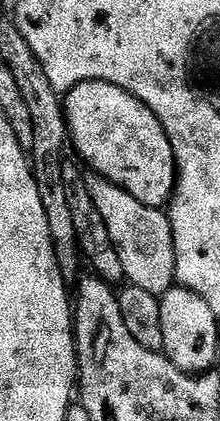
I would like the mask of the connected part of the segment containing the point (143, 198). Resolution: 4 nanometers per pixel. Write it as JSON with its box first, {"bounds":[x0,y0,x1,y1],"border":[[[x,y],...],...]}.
{"bounds":[64,81,176,209],"border":[[[85,81],[65,94],[64,108],[69,144],[94,168],[91,170],[97,176],[116,183],[116,187],[128,191],[132,199],[140,199],[140,203],[148,207],[162,209],[169,206],[176,188],[176,166],[172,143],[160,119],[156,119],[156,115],[143,101],[112,83]]]}

